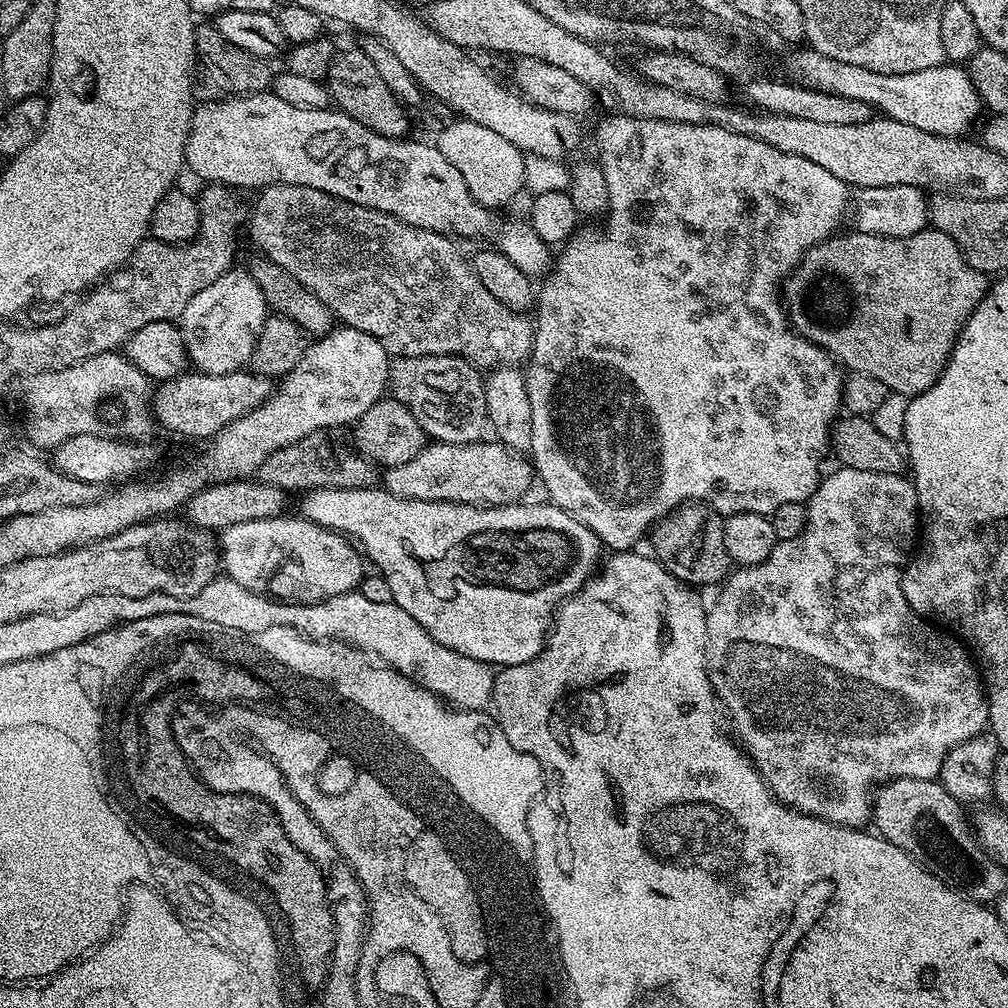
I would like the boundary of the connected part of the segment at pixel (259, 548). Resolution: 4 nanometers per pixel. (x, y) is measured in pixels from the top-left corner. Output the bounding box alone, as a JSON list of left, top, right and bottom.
[219,514,366,604]

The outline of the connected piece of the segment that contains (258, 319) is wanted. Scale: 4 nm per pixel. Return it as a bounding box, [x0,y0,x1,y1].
[178,270,270,376]

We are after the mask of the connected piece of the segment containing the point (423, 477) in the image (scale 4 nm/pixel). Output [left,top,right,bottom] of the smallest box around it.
[383,442,534,506]

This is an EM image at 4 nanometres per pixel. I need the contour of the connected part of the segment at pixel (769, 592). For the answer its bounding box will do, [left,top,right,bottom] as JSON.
[704,466,989,829]

